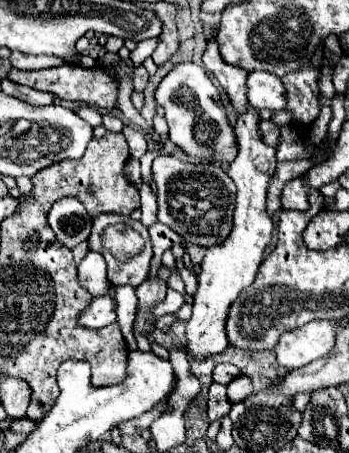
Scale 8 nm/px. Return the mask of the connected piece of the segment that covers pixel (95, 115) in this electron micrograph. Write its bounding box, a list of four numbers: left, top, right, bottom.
[76,106,102,128]

